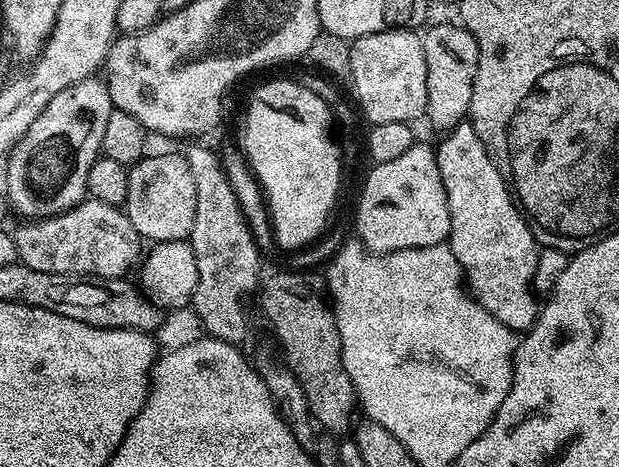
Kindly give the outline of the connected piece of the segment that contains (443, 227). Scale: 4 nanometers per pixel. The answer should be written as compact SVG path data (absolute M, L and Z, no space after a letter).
M417 143L405 151L399 159L391 163L373 164L368 178L364 181L364 190L360 193L360 202L356 205L356 233L359 244L370 253L389 253L418 247L434 247L447 242L450 231L450 207L446 203L446 187L442 187L442 175L438 175L436 150L430 144Z

